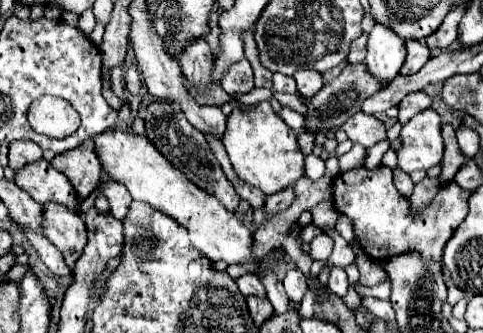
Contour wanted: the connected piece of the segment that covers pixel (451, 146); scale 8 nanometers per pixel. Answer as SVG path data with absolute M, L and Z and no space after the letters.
M443 127L443 139L445 139L445 157L443 157L443 171L439 175L439 181L441 181L441 185L447 185L449 181L453 181L455 173L465 163L465 157L457 149L457 139L455 139L453 127Z

